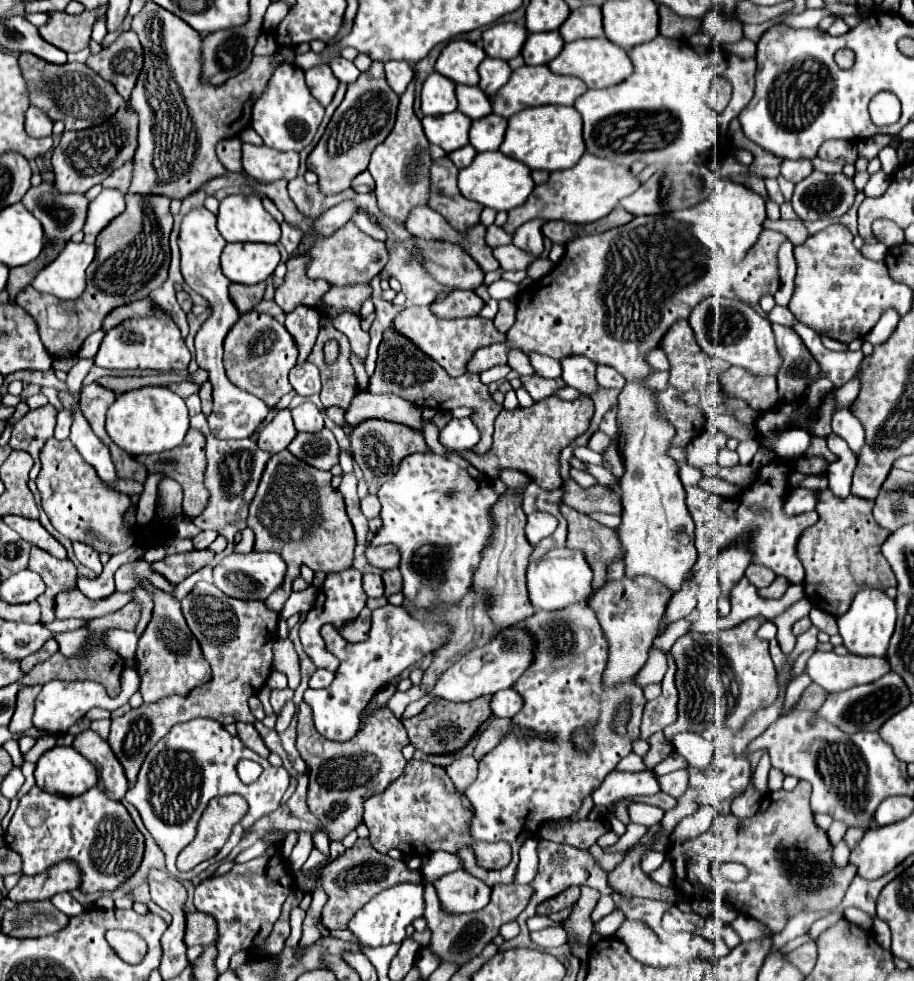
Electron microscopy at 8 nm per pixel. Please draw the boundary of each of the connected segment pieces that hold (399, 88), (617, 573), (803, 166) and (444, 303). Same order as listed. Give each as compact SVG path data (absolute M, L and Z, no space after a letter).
M387 61L385 63L385 73L387 73L387 81L389 81L391 89L397 95L401 95L413 79L413 69L407 61Z
M623 559L613 561L613 563L607 565L607 583L609 581L619 581L623 577L625 577L625 563L623 563Z
M785 159L781 165L781 175L793 183L799 183L811 171L813 171L813 163L809 159L799 159L799 161L787 161Z
M451 291L445 299L435 301L431 305L431 313L441 319L457 319L457 317L475 317L483 307L483 299L473 291Z

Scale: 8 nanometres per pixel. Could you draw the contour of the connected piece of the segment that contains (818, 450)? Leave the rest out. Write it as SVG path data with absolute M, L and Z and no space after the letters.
M813 437L813 441L811 441L811 447L809 447L807 455L809 455L809 457L813 457L813 455L821 455L821 457L825 457L829 463L837 459L837 457L835 457L835 455L833 455L833 453L827 449L827 445L825 445L825 439L821 439L821 437Z

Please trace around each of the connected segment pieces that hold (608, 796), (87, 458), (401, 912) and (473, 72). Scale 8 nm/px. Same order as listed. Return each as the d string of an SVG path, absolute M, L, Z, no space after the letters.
M611 771L607 779L601 783L599 791L593 795L595 805L611 805L625 797L643 797L643 795L655 795L659 793L657 779L651 773L621 773Z
M75 411L69 439L75 445L75 449L81 453L83 461L89 463L103 481L117 479L115 467L109 457L109 449L99 441L99 437L91 431L91 427L87 427L87 421L83 421L81 411Z
M423 877L419 883L399 883L391 889L385 889L355 913L353 921L349 923L349 929L361 939L361 943L369 947L401 943L405 939L405 927L415 917L421 917L425 911L425 899L423 899L425 887L427 887L427 879Z
M455 39L441 51L435 63L435 71L455 83L477 85L479 83L477 65L483 59L485 59L485 51L481 47L463 39Z

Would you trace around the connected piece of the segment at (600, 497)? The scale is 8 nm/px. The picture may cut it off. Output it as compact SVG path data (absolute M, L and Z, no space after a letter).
M563 479L565 493L563 493L563 503L573 507L575 511L581 513L591 513L591 511L603 511L603 513L615 513L621 515L621 499L619 493L607 491L603 485L593 485L587 489L581 489L575 481Z

